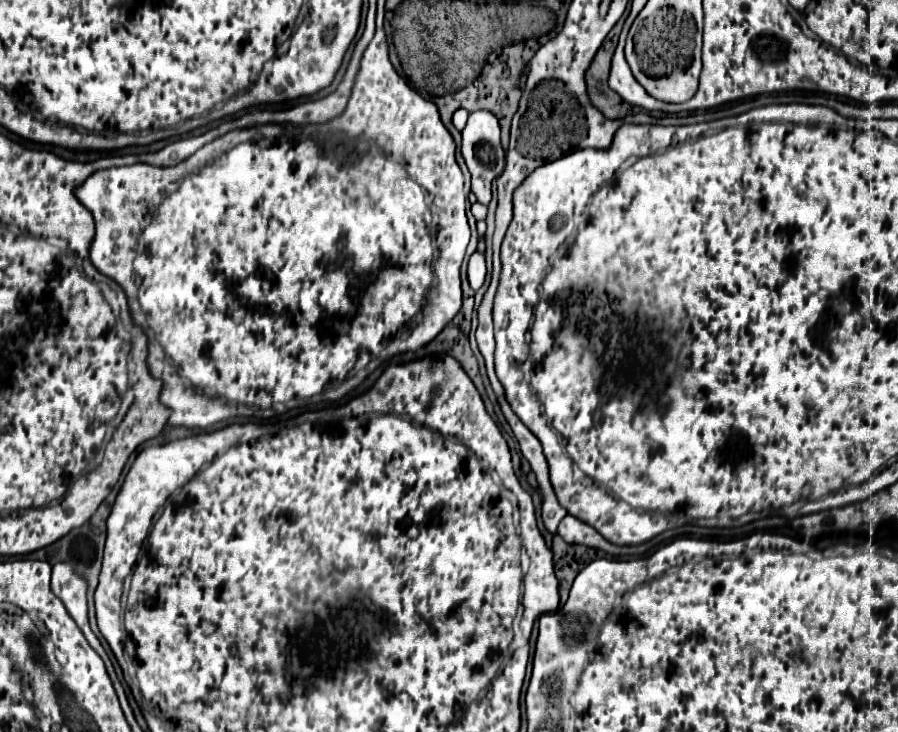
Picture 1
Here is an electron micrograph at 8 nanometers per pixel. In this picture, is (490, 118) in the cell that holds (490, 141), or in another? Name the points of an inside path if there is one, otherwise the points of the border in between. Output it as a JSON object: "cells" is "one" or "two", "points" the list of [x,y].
{"cells":"one","points":[[486,130]]}

